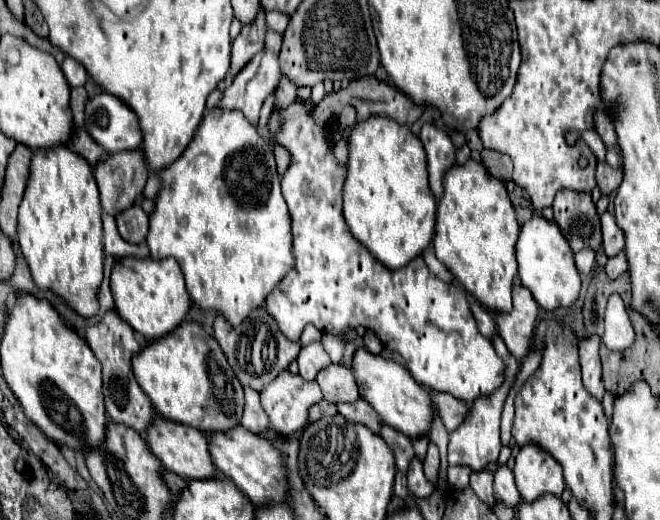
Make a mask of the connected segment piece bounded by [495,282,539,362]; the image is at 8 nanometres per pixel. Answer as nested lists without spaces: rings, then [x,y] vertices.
[[[523,284],[513,286],[513,310],[495,314],[499,336],[505,340],[507,348],[521,362],[531,346],[535,322],[537,322],[537,302]]]

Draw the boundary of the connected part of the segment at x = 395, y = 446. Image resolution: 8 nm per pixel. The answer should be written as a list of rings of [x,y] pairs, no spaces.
[[[383,426],[381,430],[385,442],[391,446],[391,450],[395,452],[395,460],[397,460],[397,468],[399,472],[407,472],[409,468],[409,462],[413,460],[413,444],[411,444],[411,438],[407,438],[405,434],[401,434],[399,430],[391,428],[391,426]]]

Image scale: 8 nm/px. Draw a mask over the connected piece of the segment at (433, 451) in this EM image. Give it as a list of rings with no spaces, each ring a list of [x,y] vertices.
[[[433,442],[429,444],[427,456],[423,460],[423,472],[425,472],[429,482],[437,484],[437,480],[439,480],[439,450],[437,450],[437,446]]]

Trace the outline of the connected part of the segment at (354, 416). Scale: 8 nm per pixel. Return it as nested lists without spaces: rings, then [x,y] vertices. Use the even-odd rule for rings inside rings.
[[[359,398],[355,402],[341,402],[341,404],[337,404],[337,410],[347,420],[365,422],[365,426],[369,426],[375,432],[379,432],[381,426],[383,426],[383,420],[379,418],[379,414],[367,402],[363,402],[363,398]]]

